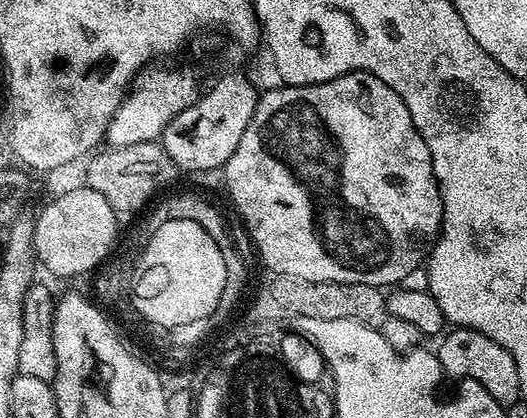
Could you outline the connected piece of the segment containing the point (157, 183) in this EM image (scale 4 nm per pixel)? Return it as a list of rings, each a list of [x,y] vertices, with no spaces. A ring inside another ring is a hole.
[[[156,141],[134,143],[130,147],[104,147],[93,152],[87,161],[88,170],[85,171],[83,180],[110,203],[117,215],[139,214],[157,196],[155,193],[163,185],[170,184],[172,176],[177,176],[178,173],[175,163],[166,155],[163,144]]]

